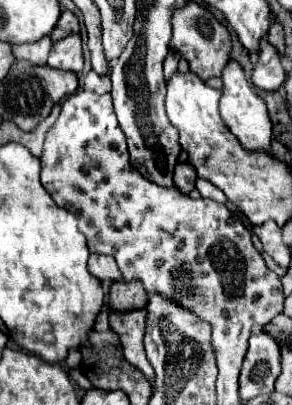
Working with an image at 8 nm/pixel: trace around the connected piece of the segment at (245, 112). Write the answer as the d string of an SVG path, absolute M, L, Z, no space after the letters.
M230 60L226 68L222 70L222 98L220 98L220 114L226 122L226 126L234 132L234 136L240 140L244 148L250 150L266 150L270 152L270 140L272 140L272 122L266 110L264 100L254 92L252 84L246 80L242 66L236 60Z

